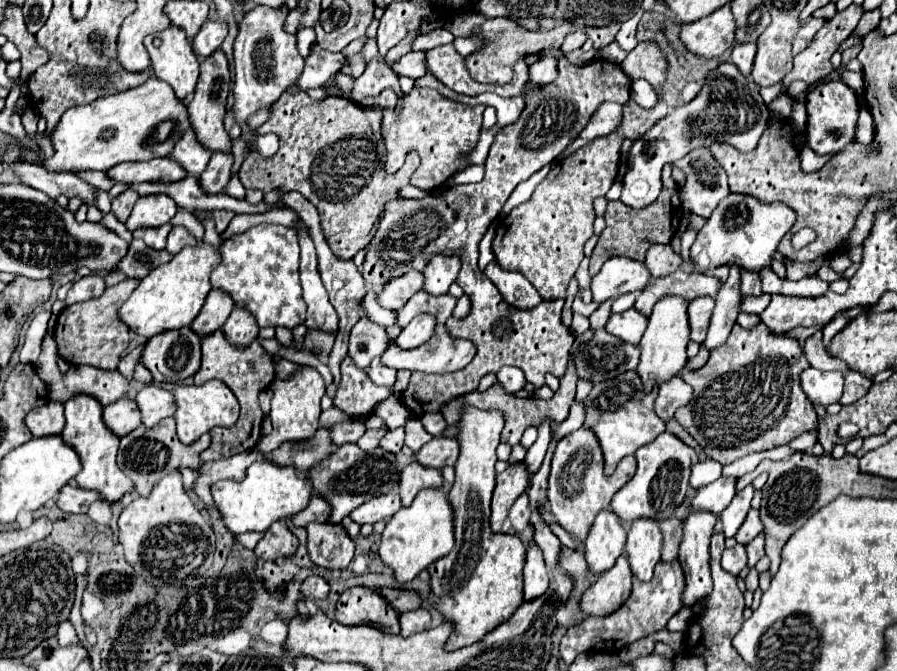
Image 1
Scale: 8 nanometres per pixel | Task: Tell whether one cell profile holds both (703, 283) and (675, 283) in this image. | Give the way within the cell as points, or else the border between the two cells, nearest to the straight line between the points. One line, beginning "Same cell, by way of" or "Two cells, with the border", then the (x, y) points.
Same cell, by way of (689, 284)

